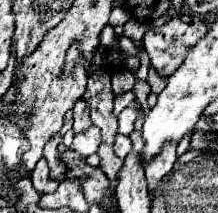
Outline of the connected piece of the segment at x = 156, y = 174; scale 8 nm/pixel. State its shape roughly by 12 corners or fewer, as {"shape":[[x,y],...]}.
{"shape":[[176,147],[162,149],[146,165],[150,197],[176,161]]}

